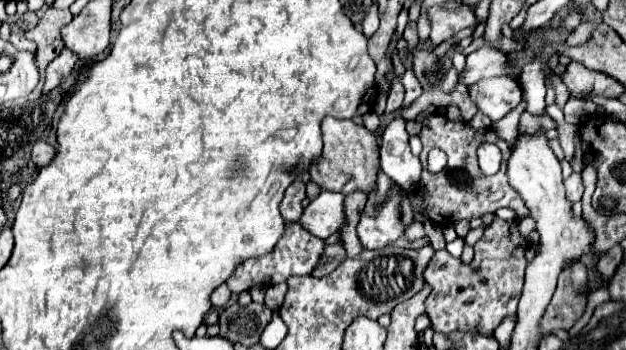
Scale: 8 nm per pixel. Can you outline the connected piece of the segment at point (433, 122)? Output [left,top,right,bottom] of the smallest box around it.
[417,114,529,226]

